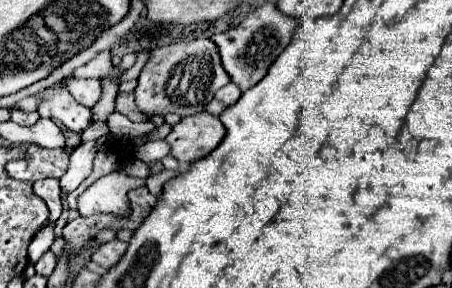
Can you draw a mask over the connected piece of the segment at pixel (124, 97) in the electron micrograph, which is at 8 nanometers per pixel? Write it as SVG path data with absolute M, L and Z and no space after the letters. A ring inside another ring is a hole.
M119 92L117 94L117 104L115 104L115 112L125 114L129 120L133 122L149 122L151 116L143 114L137 110L135 102L133 102L133 92Z

